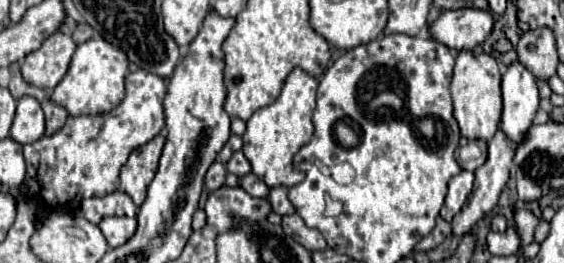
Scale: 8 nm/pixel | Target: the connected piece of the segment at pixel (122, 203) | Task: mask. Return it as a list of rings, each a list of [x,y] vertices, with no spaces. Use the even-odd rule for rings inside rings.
[[[113,191],[105,197],[91,197],[81,203],[81,213],[91,223],[101,223],[105,217],[135,215],[135,205],[123,191]]]

